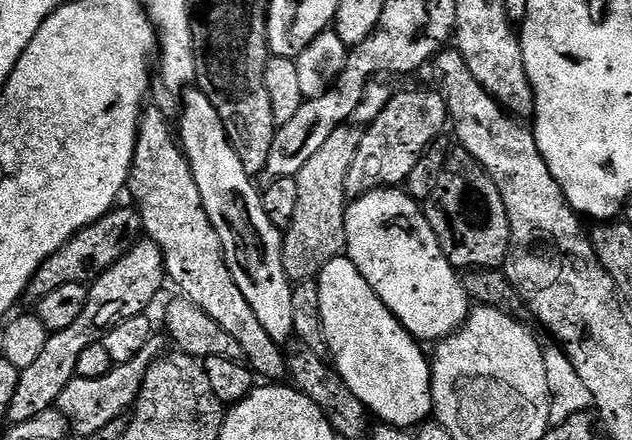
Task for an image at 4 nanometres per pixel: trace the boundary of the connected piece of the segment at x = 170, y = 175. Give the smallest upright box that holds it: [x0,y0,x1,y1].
[126,108,289,383]

